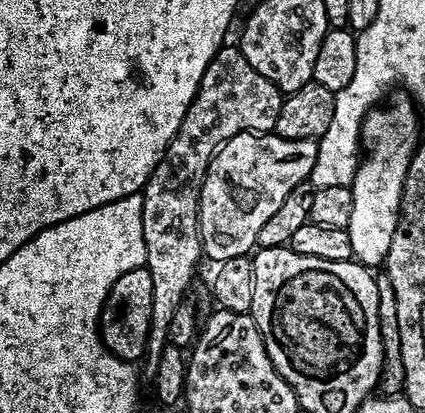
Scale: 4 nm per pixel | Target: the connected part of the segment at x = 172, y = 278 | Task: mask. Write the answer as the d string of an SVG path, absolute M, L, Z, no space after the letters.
M222 45L217 52L217 57L213 59L212 64L207 68L207 72L203 76L201 86L197 90L196 96L193 97L193 103L187 108L187 112L183 116L183 124L179 128L179 132L171 140L169 147L165 149L165 154L161 157L161 162L153 170L153 175L149 177L148 182L143 187L143 212L141 219L143 220L143 240L145 241L145 266L151 272L151 284L153 285L153 303L151 304L151 324L149 325L149 345L148 349L154 352L160 352L167 345L166 334L168 332L168 322L175 314L175 310L179 308L181 302L186 301L189 290L189 284L193 280L193 273L197 270L197 261L202 261L203 251L201 249L201 225L197 217L199 216L199 204L201 203L201 186L205 182L205 174L209 170L209 164L213 160L213 155L221 149L221 146L229 138L234 138L242 132L269 132L277 125L277 117L281 111L281 103L283 95L281 89L275 84L271 84L271 80L267 80L267 76L259 76L259 72L255 72L255 68L251 68L251 64L247 64L247 60L241 55L240 49L236 45Z

